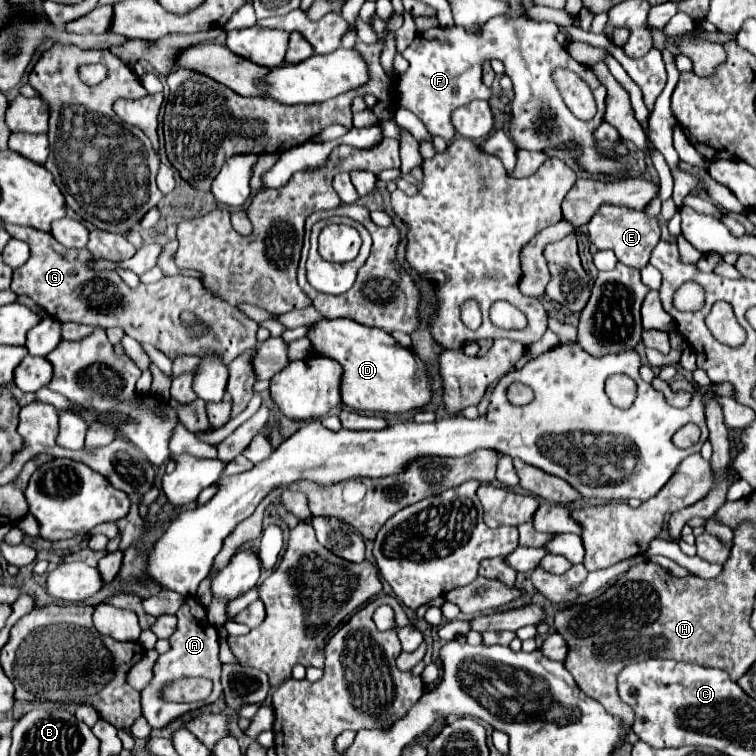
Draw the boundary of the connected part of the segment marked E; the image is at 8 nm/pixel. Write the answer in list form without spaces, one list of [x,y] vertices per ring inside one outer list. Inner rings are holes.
[[[604,203],[592,215],[592,219],[588,221],[586,227],[588,227],[590,241],[600,251],[604,251],[604,249],[614,251],[620,263],[624,263],[628,267],[634,267],[634,269],[644,269],[648,265],[650,253],[656,247],[656,243],[660,241],[660,223],[658,223],[656,217],[650,217],[644,209],[642,211],[634,211],[630,207]]]

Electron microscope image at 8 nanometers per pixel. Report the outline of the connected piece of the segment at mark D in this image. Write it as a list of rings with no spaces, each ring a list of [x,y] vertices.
[[[322,319],[308,333],[314,353],[336,359],[344,367],[342,403],[354,411],[406,413],[432,403],[432,383],[428,375],[418,375],[418,357],[394,343],[384,329],[366,327],[350,319]]]

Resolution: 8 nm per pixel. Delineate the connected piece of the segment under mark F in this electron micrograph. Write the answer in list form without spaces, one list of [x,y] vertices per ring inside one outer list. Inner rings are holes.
[[[510,13],[510,17],[492,17],[490,21],[486,21],[478,33],[466,33],[464,27],[432,27],[428,31],[422,31],[422,33],[416,33],[416,39],[412,41],[410,47],[406,47],[406,51],[402,53],[404,59],[410,63],[410,67],[398,75],[396,79],[396,93],[394,93],[394,107],[406,107],[408,111],[412,111],[424,125],[426,129],[430,131],[430,135],[438,135],[442,137],[446,143],[450,143],[454,137],[456,137],[456,129],[452,125],[452,111],[458,109],[460,105],[466,105],[474,99],[490,99],[492,91],[484,85],[482,81],[482,63],[484,59],[490,59],[490,57],[498,57],[502,59],[502,63],[506,65],[506,75],[512,79],[514,83],[514,99],[510,103],[512,107],[512,139],[514,143],[520,147],[520,149],[546,149],[546,147],[556,147],[558,143],[570,143],[574,141],[576,145],[582,147],[582,153],[580,153],[580,165],[592,173],[620,173],[624,171],[624,165],[618,163],[618,161],[610,161],[608,157],[604,157],[598,149],[596,149],[596,139],[594,139],[594,129],[602,123],[602,117],[604,117],[604,99],[606,99],[606,87],[594,77],[594,73],[586,67],[586,65],[580,65],[576,63],[568,53],[566,49],[554,39],[558,33],[558,25],[556,23],[546,23],[546,21],[526,21],[526,17],[514,17],[514,13]],[[556,67],[566,67],[566,69],[574,69],[584,81],[590,83],[592,87],[592,93],[594,93],[594,99],[596,99],[596,105],[598,105],[598,113],[594,119],[590,121],[580,121],[578,117],[572,115],[572,111],[566,107],[566,103],[562,101],[556,85],[554,85],[554,79],[552,79],[552,71]]]

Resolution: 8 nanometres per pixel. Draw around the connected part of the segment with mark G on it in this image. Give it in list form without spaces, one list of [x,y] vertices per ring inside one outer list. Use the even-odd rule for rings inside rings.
[[[4,225],[4,229],[30,245],[30,259],[26,265],[14,269],[12,291],[16,295],[30,295],[48,315],[58,321],[74,321],[84,325],[102,325],[122,327],[126,335],[140,343],[150,343],[158,351],[168,357],[192,353],[204,355],[208,351],[216,351],[226,365],[230,365],[240,353],[252,349],[256,341],[258,323],[248,319],[238,307],[226,303],[216,293],[208,291],[198,277],[162,277],[152,285],[140,283],[136,289],[130,289],[118,273],[96,273],[86,269],[86,261],[92,259],[88,249],[66,249],[54,241],[50,233],[20,227],[20,225]],[[180,313],[194,313],[194,323],[214,323],[214,329],[208,329],[202,335],[194,335],[182,321]]]

